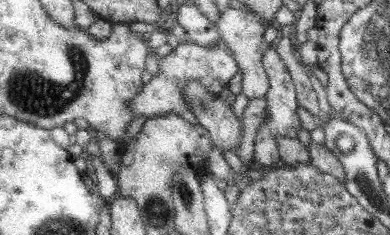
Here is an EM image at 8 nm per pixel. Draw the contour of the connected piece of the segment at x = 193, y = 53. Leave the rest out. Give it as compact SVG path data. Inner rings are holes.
M181 40L177 46L173 47L171 53L160 57L159 73L153 75L148 83L135 94L135 98L130 102L130 110L135 117L145 116L145 118L160 117L167 113L178 114L187 122L196 123L194 116L188 111L188 106L184 102L182 88L191 79L199 81L206 87L208 93L219 94L223 88L227 88L229 80L237 74L237 65L233 60L231 51L220 40L213 48L205 48L186 40Z

